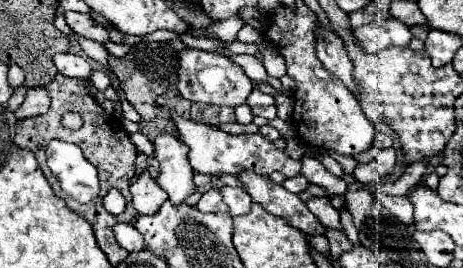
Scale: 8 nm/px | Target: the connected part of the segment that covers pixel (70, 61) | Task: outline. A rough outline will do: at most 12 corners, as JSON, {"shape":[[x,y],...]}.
{"shape":[[77,55],[53,57],[57,71],[65,77],[89,79],[93,67]]}

